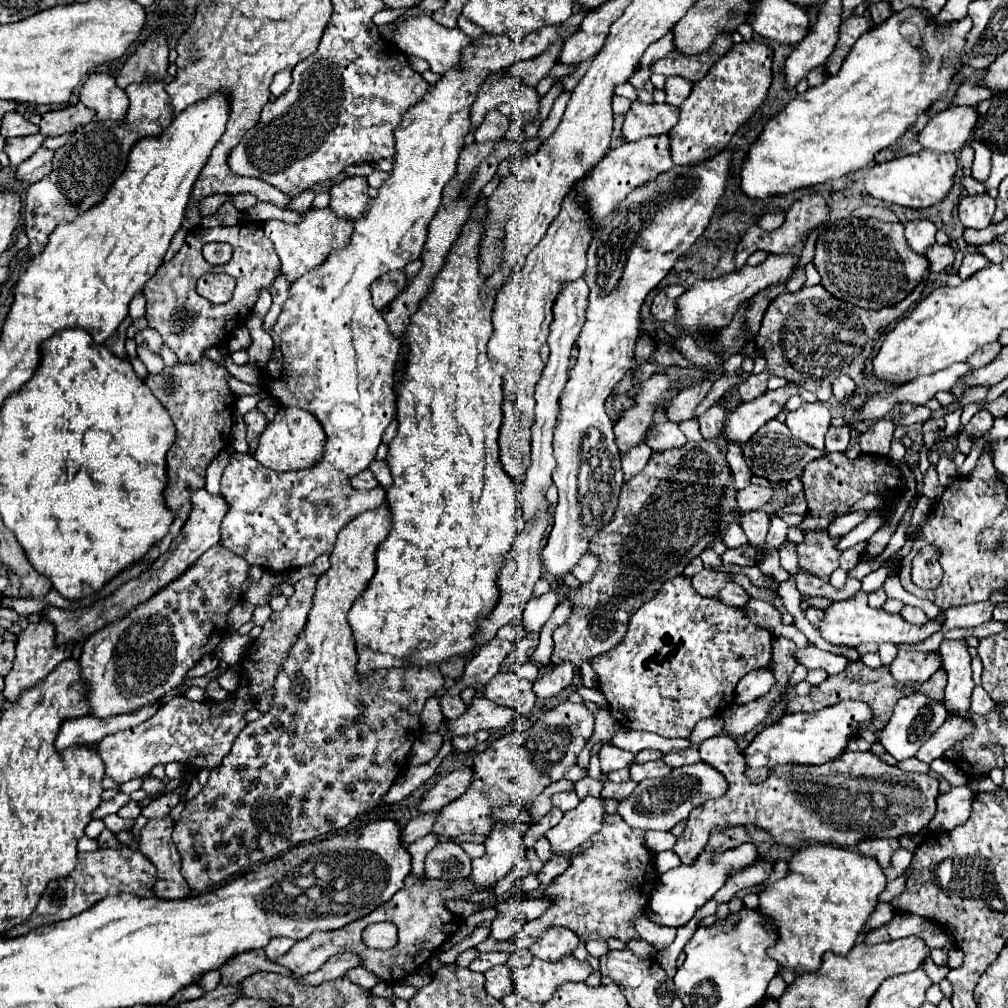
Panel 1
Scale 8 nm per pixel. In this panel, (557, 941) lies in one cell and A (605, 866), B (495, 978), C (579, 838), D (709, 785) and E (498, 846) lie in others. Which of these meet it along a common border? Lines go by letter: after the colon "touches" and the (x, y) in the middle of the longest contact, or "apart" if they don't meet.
A: touches (555, 926)
B: apart
C: apart
D: apart
E: apart

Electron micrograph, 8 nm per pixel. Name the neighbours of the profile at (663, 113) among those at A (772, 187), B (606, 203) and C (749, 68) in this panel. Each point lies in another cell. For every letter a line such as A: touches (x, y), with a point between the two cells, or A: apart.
A: apart
B: touches (647, 136)
C: touches (676, 121)

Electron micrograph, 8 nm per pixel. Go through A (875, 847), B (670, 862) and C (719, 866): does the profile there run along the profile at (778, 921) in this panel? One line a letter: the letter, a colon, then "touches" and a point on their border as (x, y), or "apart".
A: touches (870, 856)
B: apart
C: apart

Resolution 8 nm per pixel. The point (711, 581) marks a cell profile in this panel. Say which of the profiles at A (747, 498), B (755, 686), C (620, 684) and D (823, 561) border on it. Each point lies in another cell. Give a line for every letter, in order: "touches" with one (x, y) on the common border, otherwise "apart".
A: apart
B: apart
C: touches (698, 592)
D: apart

